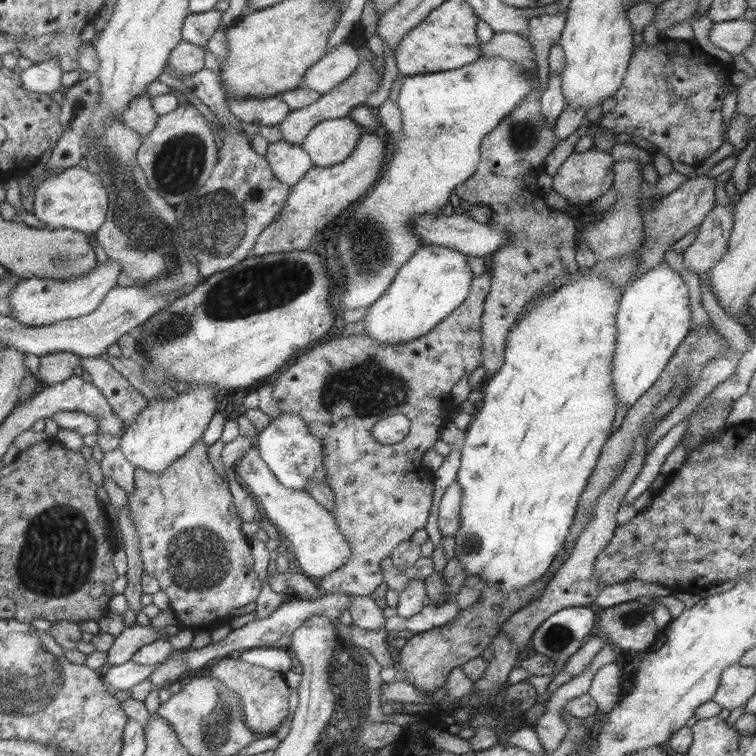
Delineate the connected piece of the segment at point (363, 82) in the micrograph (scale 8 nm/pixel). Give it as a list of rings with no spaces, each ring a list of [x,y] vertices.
[[[376,58],[371,61],[360,61],[355,71],[344,80],[343,83],[337,84],[330,92],[323,94],[313,104],[304,108],[290,111],[285,115],[285,119],[278,125],[277,129],[281,134],[281,141],[301,145],[306,135],[323,120],[343,118],[348,116],[355,106],[365,105],[366,99],[379,87],[379,81],[382,79],[383,68],[376,68],[373,64]]]

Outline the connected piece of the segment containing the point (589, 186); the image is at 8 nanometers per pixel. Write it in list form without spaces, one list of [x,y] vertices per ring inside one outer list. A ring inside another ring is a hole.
[[[593,148],[584,152],[573,150],[552,176],[552,191],[561,194],[566,199],[568,206],[587,207],[589,203],[595,201],[612,188],[613,164],[611,153],[605,153],[605,151]]]

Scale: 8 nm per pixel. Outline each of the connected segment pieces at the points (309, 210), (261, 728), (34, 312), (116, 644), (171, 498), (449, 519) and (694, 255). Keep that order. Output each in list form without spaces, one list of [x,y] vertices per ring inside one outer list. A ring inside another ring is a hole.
[[[363,132],[353,152],[339,164],[330,167],[312,166],[289,189],[285,205],[257,236],[250,256],[275,252],[307,250],[309,242],[341,213],[346,212],[373,187],[381,174],[385,143],[375,132]]]
[[[223,657],[211,668],[211,677],[233,692],[241,700],[241,710],[245,726],[259,735],[274,734],[281,720],[289,714],[287,697],[291,689],[284,680],[284,674],[253,666],[241,659]]]
[[[106,260],[105,263],[95,264],[91,272],[85,272],[70,280],[51,280],[45,278],[27,278],[17,280],[9,295],[9,306],[13,310],[13,319],[25,326],[41,327],[60,320],[77,318],[93,312],[105,293],[117,285],[121,274],[121,266]]]
[[[136,622],[129,627],[123,627],[123,630],[113,639],[110,648],[106,651],[107,659],[105,659],[105,666],[102,667],[101,671],[127,662],[133,653],[145,644],[166,637],[166,640],[169,640],[170,634],[170,631],[161,633],[150,625],[140,626]]]
[[[201,442],[191,444],[191,448],[173,460],[163,472],[145,472],[134,468],[133,490],[129,494],[129,514],[137,532],[139,555],[142,568],[149,577],[159,583],[159,591],[169,598],[169,608],[176,621],[192,631],[213,631],[228,623],[231,612],[257,599],[261,589],[260,581],[253,573],[253,559],[248,539],[243,536],[238,515],[228,484],[215,472],[207,460],[207,446]]]
[[[457,480],[451,482],[439,499],[437,505],[437,528],[442,538],[453,537],[459,529],[459,507],[461,507],[461,490]]]
[[[734,204],[713,206],[697,227],[697,236],[681,252],[683,266],[693,274],[705,276],[727,251]]]

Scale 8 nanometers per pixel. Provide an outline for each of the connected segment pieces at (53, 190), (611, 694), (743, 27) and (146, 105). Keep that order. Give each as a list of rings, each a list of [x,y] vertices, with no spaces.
[[[77,164],[53,176],[45,176],[34,190],[33,215],[50,229],[71,229],[93,234],[105,221],[108,193],[97,175]]]
[[[611,660],[601,666],[593,676],[588,694],[596,702],[599,712],[607,714],[623,695],[620,688],[620,676],[623,671]]]
[[[742,17],[725,22],[714,22],[709,28],[709,42],[725,50],[729,55],[741,55],[743,49],[751,43],[753,33],[755,33],[753,22]]]
[[[145,94],[134,97],[129,102],[127,109],[121,113],[120,118],[126,128],[129,128],[142,138],[155,127],[158,117],[153,111],[150,97]]]

